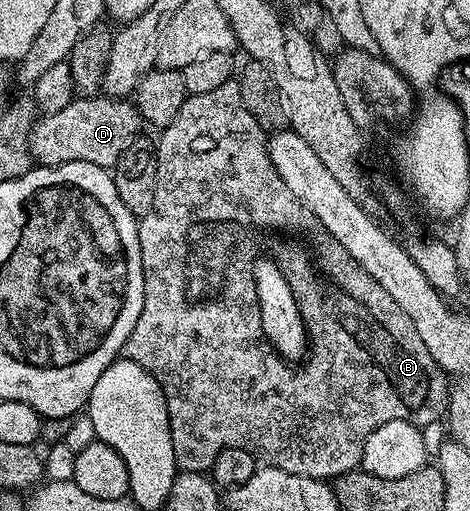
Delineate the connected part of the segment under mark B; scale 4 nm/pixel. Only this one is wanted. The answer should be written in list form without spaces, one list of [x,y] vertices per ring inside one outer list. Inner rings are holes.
[[[231,80],[220,84],[220,88],[212,88],[212,92],[189,95],[180,108],[180,112],[176,114],[176,120],[172,120],[172,124],[165,126],[159,134],[162,135],[158,138],[158,146],[156,145],[158,160],[156,196],[152,208],[138,223],[140,260],[144,268],[144,308],[140,308],[140,320],[136,320],[136,328],[132,328],[128,340],[122,345],[122,354],[125,361],[140,364],[140,368],[148,371],[158,381],[164,392],[168,404],[170,431],[172,432],[172,452],[176,456],[179,471],[201,474],[213,467],[216,456],[220,456],[220,452],[224,448],[244,448],[244,452],[248,452],[259,463],[275,466],[284,472],[292,472],[301,478],[337,480],[343,474],[359,469],[364,444],[368,440],[368,436],[372,432],[376,432],[376,428],[380,428],[380,424],[388,424],[388,420],[404,420],[416,427],[423,428],[432,424],[433,421],[443,421],[450,405],[452,393],[452,386],[446,383],[448,375],[441,366],[436,364],[432,352],[428,352],[428,347],[424,345],[424,340],[420,340],[420,332],[416,332],[416,324],[412,324],[412,320],[403,312],[400,304],[396,304],[396,300],[392,300],[392,296],[388,296],[388,292],[384,292],[384,288],[380,288],[380,284],[374,286],[374,322],[370,322],[370,314],[366,314],[366,310],[362,310],[362,306],[354,306],[354,302],[350,302],[350,298],[326,298],[326,294],[318,294],[318,302],[314,302],[314,298],[310,298],[310,294],[306,294],[306,290],[298,290],[294,296],[298,299],[298,307],[303,320],[306,322],[306,333],[312,343],[312,353],[305,359],[304,365],[306,367],[303,370],[294,370],[298,368],[295,368],[274,351],[274,347],[270,345],[270,341],[266,339],[266,334],[262,330],[258,297],[254,287],[254,268],[252,257],[250,258],[250,249],[255,243],[252,236],[244,236],[242,230],[230,228],[232,232],[228,230],[228,234],[232,234],[232,236],[222,236],[222,238],[226,238],[226,250],[232,250],[232,254],[202,254],[200,250],[204,250],[204,248],[200,248],[200,236],[186,236],[186,230],[188,230],[188,224],[192,218],[192,212],[190,212],[192,206],[194,206],[194,210],[198,210],[206,218],[216,218],[216,214],[220,214],[220,218],[224,218],[224,214],[232,214],[230,196],[234,190],[234,216],[240,214],[240,210],[247,210],[247,206],[238,203],[238,174],[242,174],[242,171],[246,171],[250,166],[265,167],[268,162],[267,131],[263,130],[262,125],[255,120],[252,112],[248,112],[248,108],[244,108],[244,100],[240,96],[237,81]],[[222,192],[228,192],[226,194],[228,200],[220,200],[218,212],[216,212],[216,194],[218,194],[218,198],[226,198],[226,196],[222,196]]]

